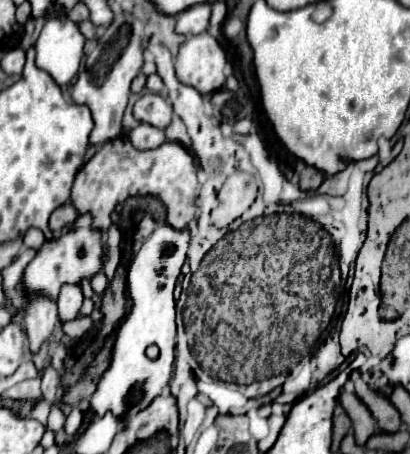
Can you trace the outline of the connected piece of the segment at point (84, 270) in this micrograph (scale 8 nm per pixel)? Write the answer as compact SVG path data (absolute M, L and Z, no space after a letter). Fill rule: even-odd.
M84 215L74 223L74 233L64 233L56 241L46 241L46 245L38 251L38 255L26 267L22 285L28 291L42 293L42 295L56 299L60 293L60 287L64 283L76 283L78 285L82 277L90 279L94 273L102 271L102 259L100 257L102 257L104 237L100 231L90 229L90 223L92 223L90 215ZM80 251L84 251L84 257L80 257Z

